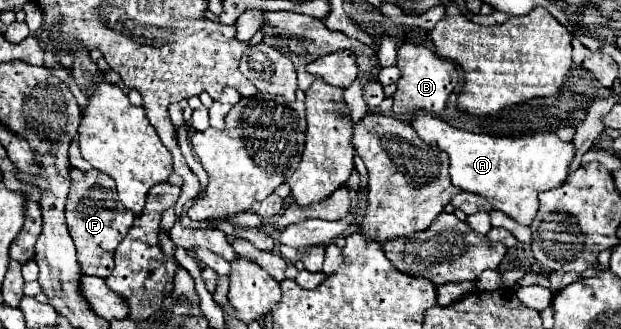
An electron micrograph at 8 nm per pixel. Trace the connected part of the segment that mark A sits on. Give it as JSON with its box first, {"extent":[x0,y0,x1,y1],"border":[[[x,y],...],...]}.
{"extent":[412,110,576,226],"border":[[[418,110],[414,114],[416,114],[416,118],[412,120],[412,126],[414,126],[416,134],[426,142],[438,144],[438,148],[450,156],[452,184],[466,190],[466,192],[474,192],[474,194],[484,196],[496,210],[502,210],[504,214],[508,214],[510,218],[514,218],[516,222],[526,224],[526,226],[532,224],[532,220],[538,212],[538,194],[566,182],[568,168],[576,156],[574,144],[560,140],[554,132],[544,132],[544,134],[536,132],[536,134],[524,134],[518,138],[494,138],[488,134],[472,134],[466,130],[458,130],[458,128],[430,116],[430,114],[424,114],[422,110]]]}

